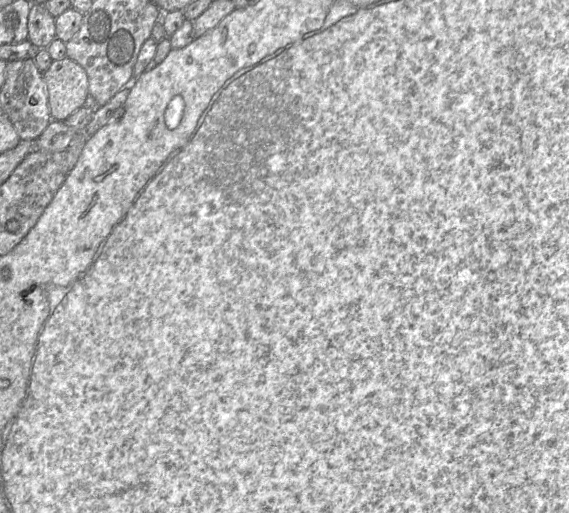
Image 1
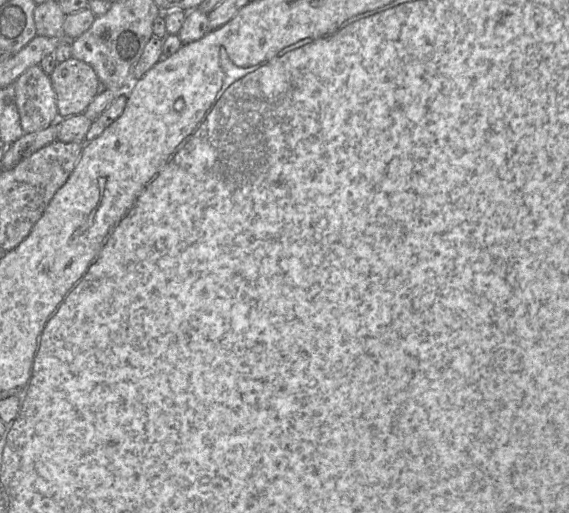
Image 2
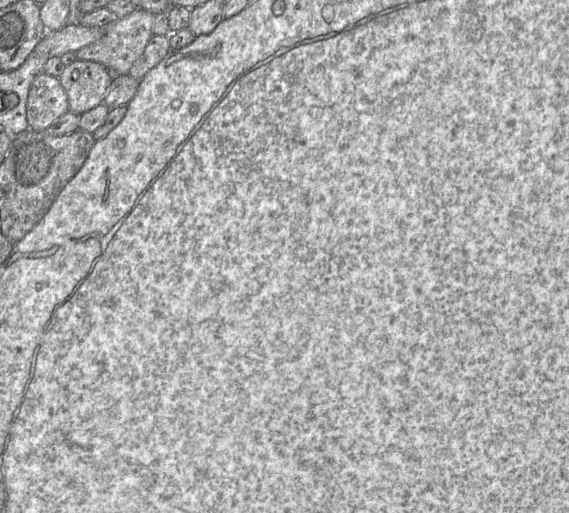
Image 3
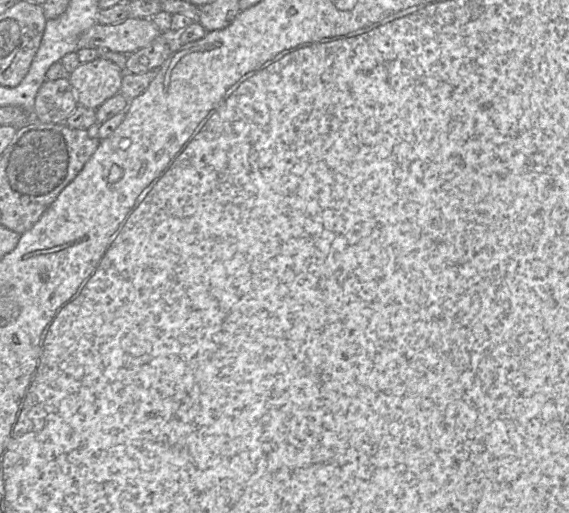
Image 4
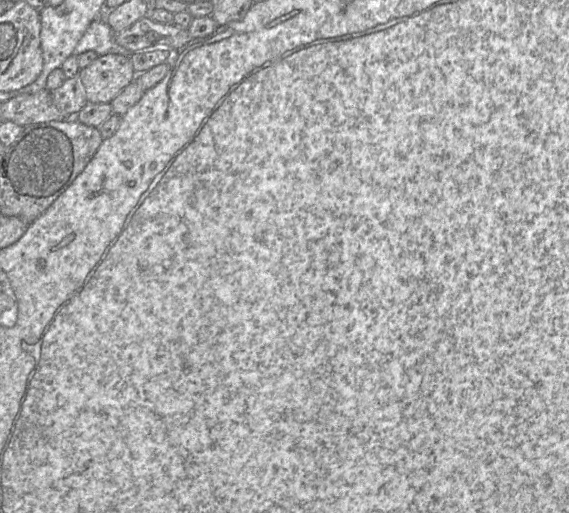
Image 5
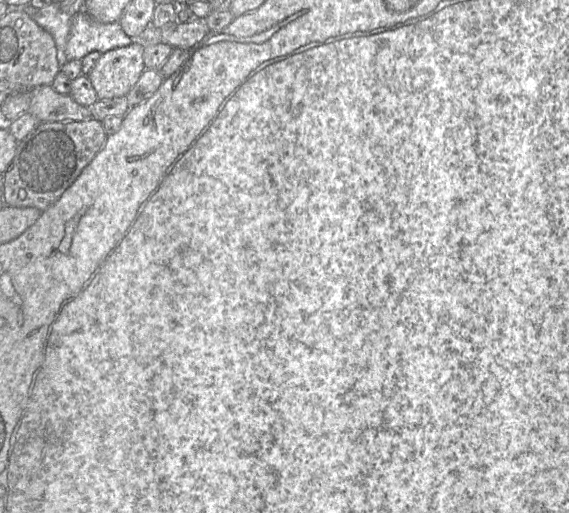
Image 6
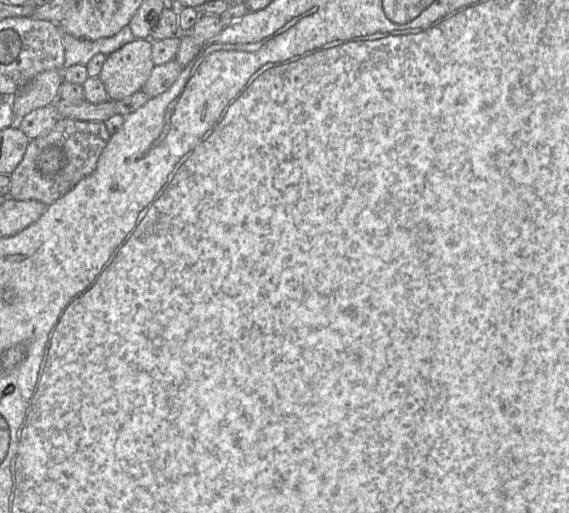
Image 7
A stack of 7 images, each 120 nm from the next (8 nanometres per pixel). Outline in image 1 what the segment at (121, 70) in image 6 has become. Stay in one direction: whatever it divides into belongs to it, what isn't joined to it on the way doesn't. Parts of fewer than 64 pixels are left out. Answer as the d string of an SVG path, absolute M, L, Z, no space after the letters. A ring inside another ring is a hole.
M69 57L53 60L43 78L52 120L64 121L84 106L89 96L88 77L76 61Z

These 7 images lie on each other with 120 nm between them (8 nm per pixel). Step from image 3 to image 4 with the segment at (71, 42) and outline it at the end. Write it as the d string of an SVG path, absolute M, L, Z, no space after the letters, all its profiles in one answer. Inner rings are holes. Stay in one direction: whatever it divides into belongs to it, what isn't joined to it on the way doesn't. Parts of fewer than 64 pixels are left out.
M127 18L112 25L96 23L81 34L78 49L107 48L129 55L151 44L162 32L150 18Z

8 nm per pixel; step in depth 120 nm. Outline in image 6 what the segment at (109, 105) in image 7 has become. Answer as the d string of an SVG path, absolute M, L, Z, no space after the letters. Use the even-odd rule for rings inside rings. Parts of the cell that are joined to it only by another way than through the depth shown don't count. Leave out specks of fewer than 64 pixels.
M51 85L31 90L29 113L40 122L81 121L91 117L90 107L78 104L70 95L56 92Z

